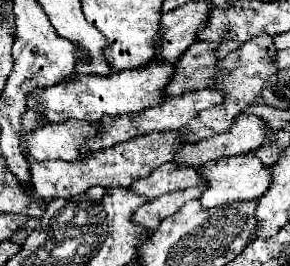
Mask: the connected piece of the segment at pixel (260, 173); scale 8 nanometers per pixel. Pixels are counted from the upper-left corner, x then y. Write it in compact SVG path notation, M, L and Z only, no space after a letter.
M239 154L239 156L229 156L221 158L217 162L207 162L205 166L199 168L199 172L207 178L207 190L199 198L205 208L221 206L221 204L231 204L231 202L245 202L245 200L255 200L261 198L267 188L271 186L271 170L265 166L255 154Z

